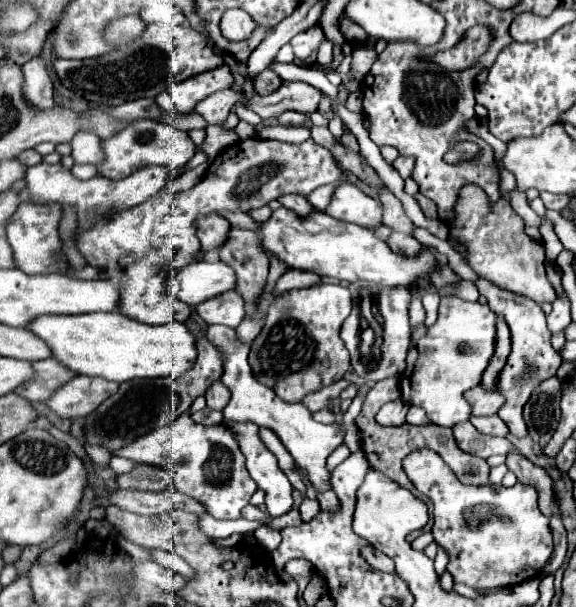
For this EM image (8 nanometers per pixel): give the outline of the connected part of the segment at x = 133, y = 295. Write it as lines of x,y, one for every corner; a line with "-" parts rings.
246,138
236,142
234,146
230,144
230,148
224,148
208,166
204,178
190,190
184,192
176,192
176,194
162,194
154,200
154,230
152,230
152,250
138,260
136,264
130,264
120,280
120,304
118,304
118,312
124,314
126,318
138,320
138,322
146,322
146,324
166,324
170,320
178,320
184,322
192,308
188,304
182,304
180,300
174,300
174,296
170,296
166,292
166,280
168,280
168,272
164,268
172,268
178,270
186,264
190,264
194,260
194,254
200,250
200,242
196,238
196,230
194,230
194,220
198,214
210,214
210,212
220,212
220,210
242,210
248,212
250,208
260,208
264,204
268,204
270,200
276,200
282,194
310,194
312,190
316,190
322,184
332,184
342,180
342,170
338,170
338,166
334,164
332,154
318,146
312,138
294,146
294,144
284,144
278,140
254,140
254,138

